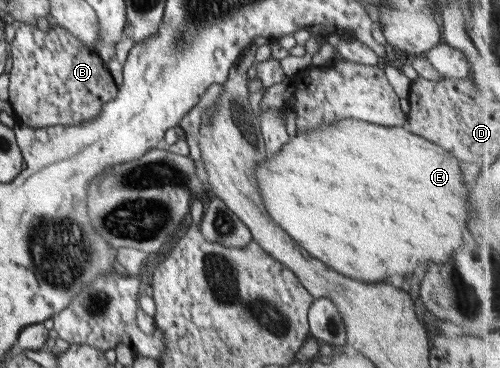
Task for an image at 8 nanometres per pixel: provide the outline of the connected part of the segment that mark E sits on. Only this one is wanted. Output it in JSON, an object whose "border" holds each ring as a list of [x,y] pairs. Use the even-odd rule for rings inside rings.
{"border":[[[343,118],[333,124],[323,124],[311,130],[297,130],[296,135],[289,137],[289,141],[277,154],[269,153],[269,158],[259,162],[255,177],[261,190],[263,203],[271,217],[286,230],[295,242],[304,247],[310,256],[326,263],[329,268],[346,277],[364,282],[384,282],[385,279],[394,275],[413,275],[416,264],[420,262],[424,264],[448,262],[452,254],[464,244],[462,230],[466,230],[468,226],[468,216],[472,212],[472,206],[468,202],[468,188],[462,182],[460,168],[460,163],[457,158],[454,158],[454,153],[442,150],[434,142],[410,132],[404,126],[380,126],[355,118]]]}

